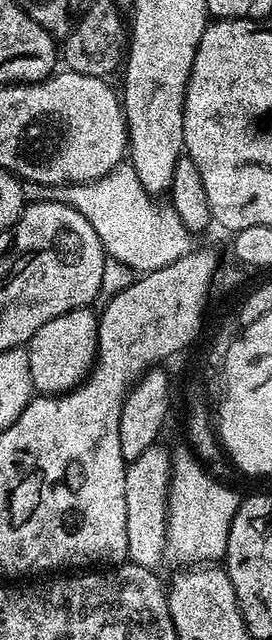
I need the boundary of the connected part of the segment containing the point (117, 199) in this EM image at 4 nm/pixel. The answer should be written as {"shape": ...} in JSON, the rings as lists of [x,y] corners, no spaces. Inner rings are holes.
{"shape":[[[123,160],[110,174],[93,182],[74,182],[72,186],[41,186],[38,182],[25,182],[24,188],[29,202],[62,202],[87,216],[87,224],[95,228],[95,236],[99,236],[106,255],[136,272],[158,270],[194,249],[194,235],[183,228],[183,220],[179,220],[172,205],[157,207],[158,199],[143,188],[128,160]]]}

